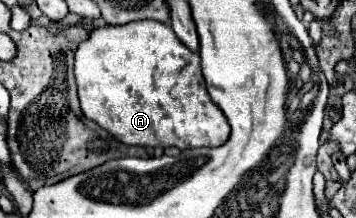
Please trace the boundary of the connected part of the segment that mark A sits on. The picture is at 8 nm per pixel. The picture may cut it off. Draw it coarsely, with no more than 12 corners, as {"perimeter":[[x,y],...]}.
{"perimeter":[[169,24],[95,28],[83,114],[127,146],[221,146],[229,122]]}

